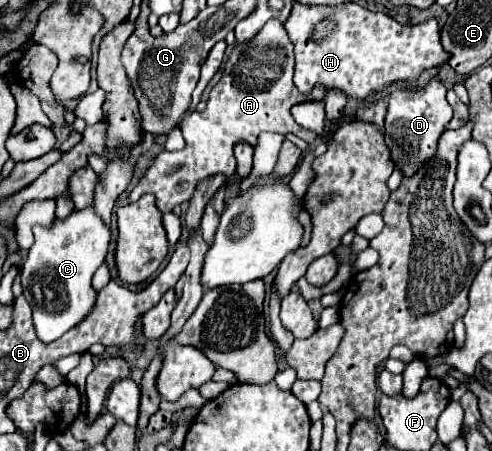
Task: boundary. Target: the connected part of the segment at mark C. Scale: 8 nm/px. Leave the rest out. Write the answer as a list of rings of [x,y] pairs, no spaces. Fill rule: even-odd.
[[[93,207],[73,211],[67,219],[57,219],[51,229],[35,227],[35,243],[29,249],[27,261],[23,263],[21,281],[23,295],[33,309],[33,323],[37,331],[55,331],[55,309],[47,309],[47,293],[65,293],[67,305],[63,313],[71,313],[71,325],[79,325],[95,307],[97,291],[91,285],[95,271],[103,265],[109,251],[111,233],[93,211]],[[29,289],[29,293],[27,293]]]

